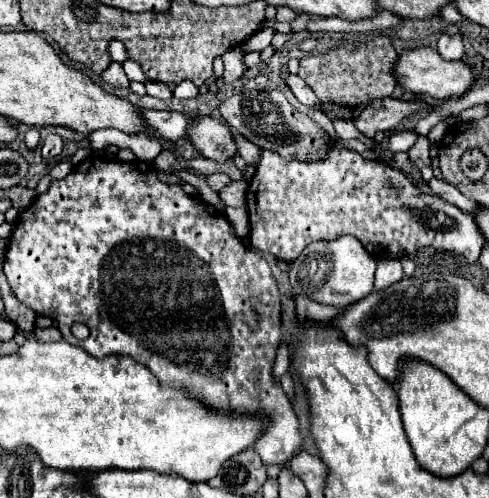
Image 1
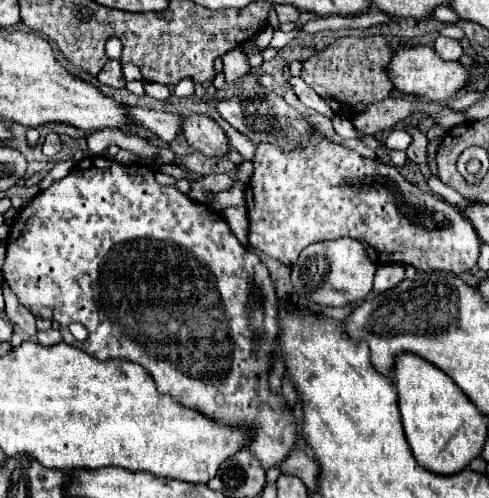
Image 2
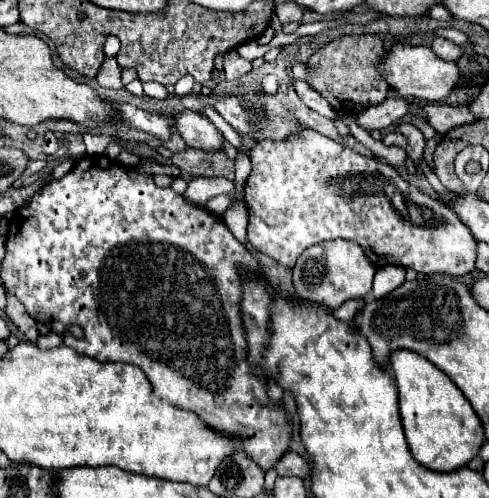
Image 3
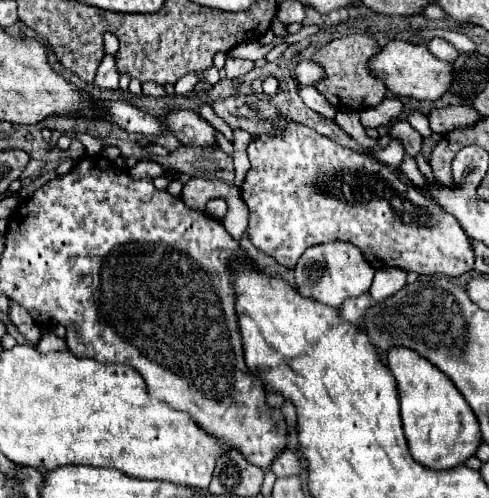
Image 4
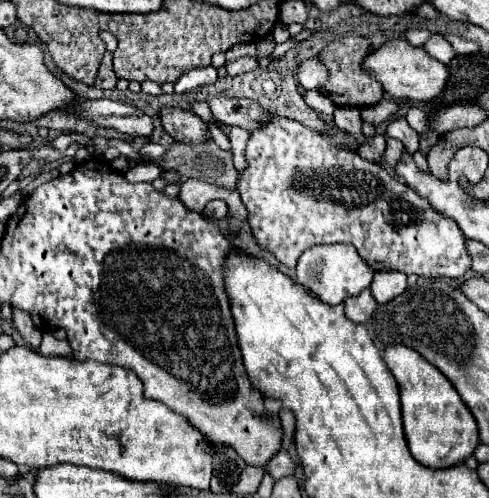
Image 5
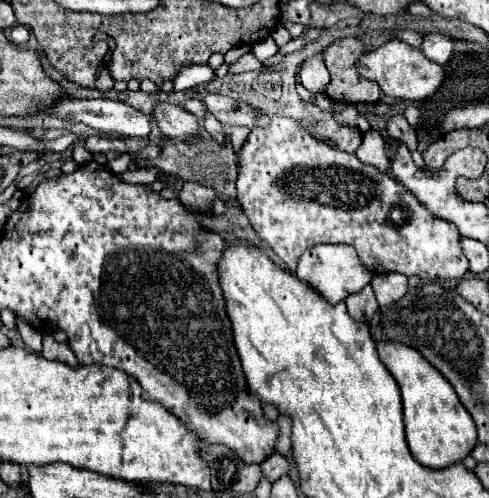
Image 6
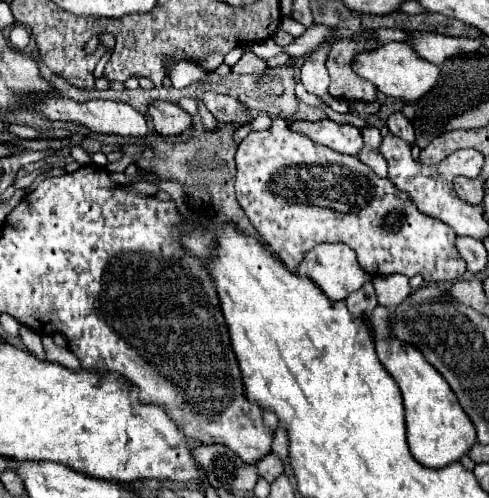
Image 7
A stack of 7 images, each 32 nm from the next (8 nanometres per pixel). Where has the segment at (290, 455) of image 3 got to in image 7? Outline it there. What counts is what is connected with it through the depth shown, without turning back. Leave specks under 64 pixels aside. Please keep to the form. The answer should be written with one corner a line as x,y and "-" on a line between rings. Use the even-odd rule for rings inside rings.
266,454
264,458
260,458
256,464
258,476
264,478
266,482
272,482
274,478
278,478
284,472
284,464
274,456
274,454

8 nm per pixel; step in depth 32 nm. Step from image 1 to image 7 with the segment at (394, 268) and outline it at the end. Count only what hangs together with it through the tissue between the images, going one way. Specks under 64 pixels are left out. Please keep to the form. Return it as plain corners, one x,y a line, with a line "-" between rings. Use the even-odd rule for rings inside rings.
404,274
374,278
374,288
376,288
378,302
380,302
382,306
388,306
388,308
396,308
396,306
402,304
402,302
408,298
408,294
410,294
408,276
404,276

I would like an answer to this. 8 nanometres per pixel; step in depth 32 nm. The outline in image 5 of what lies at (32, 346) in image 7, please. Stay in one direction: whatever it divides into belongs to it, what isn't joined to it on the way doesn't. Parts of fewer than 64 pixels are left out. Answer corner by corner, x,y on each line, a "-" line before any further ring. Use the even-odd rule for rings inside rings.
14,310
14,328
20,332
20,336
26,340
26,344
34,350
40,348
40,340
42,340
42,332
38,328
34,328
32,320
28,320
28,316
24,316
24,312

